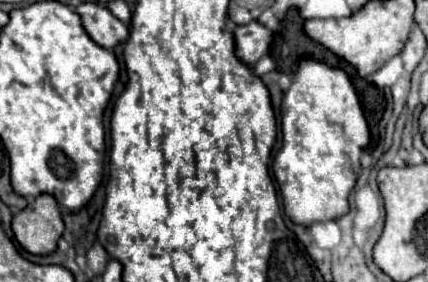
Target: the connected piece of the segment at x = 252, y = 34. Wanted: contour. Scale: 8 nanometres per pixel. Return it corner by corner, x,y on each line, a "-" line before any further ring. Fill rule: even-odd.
252,21
248,25
238,25
234,29
234,37
236,37
236,53
238,57
248,63
254,65
262,55
266,55
272,47
272,39
274,39
274,31
270,31
268,27
264,27
258,21

